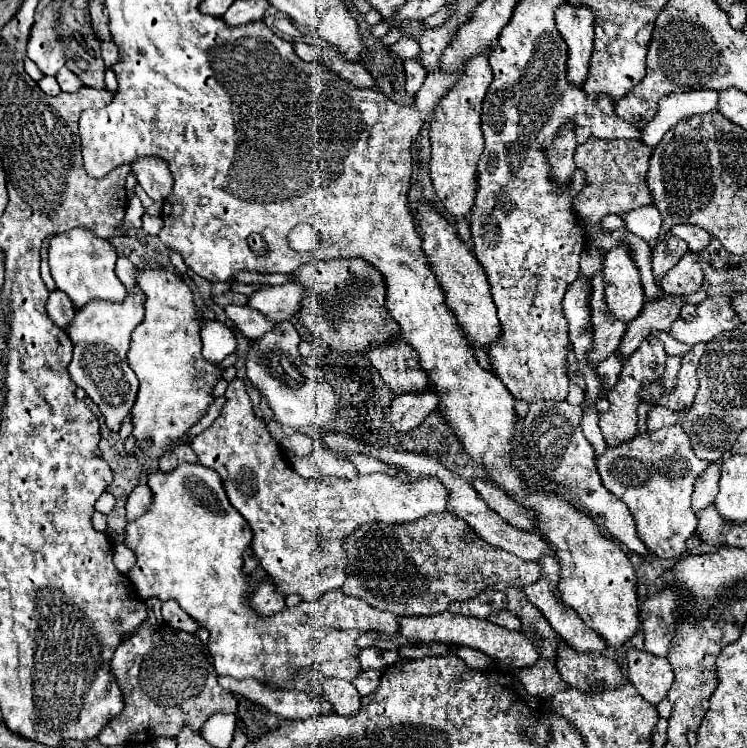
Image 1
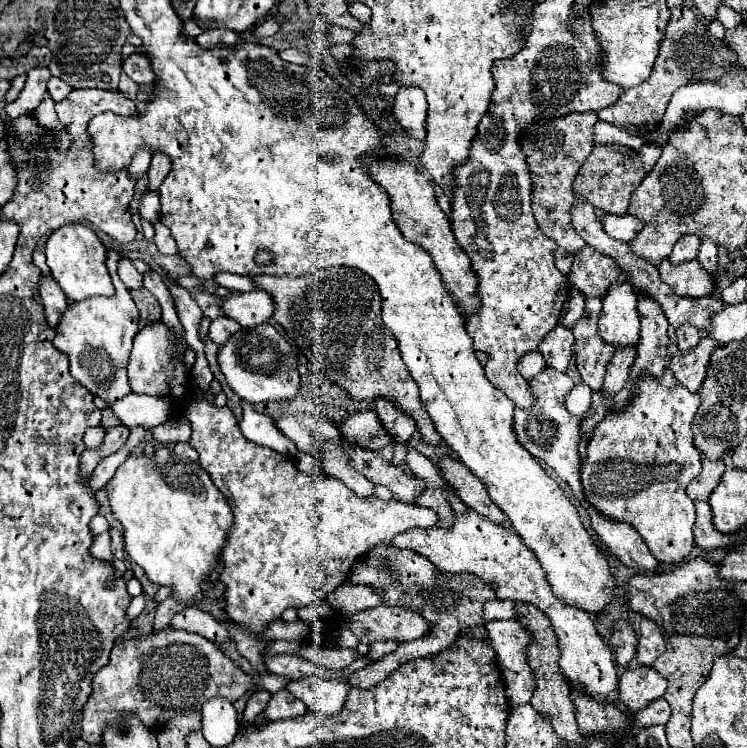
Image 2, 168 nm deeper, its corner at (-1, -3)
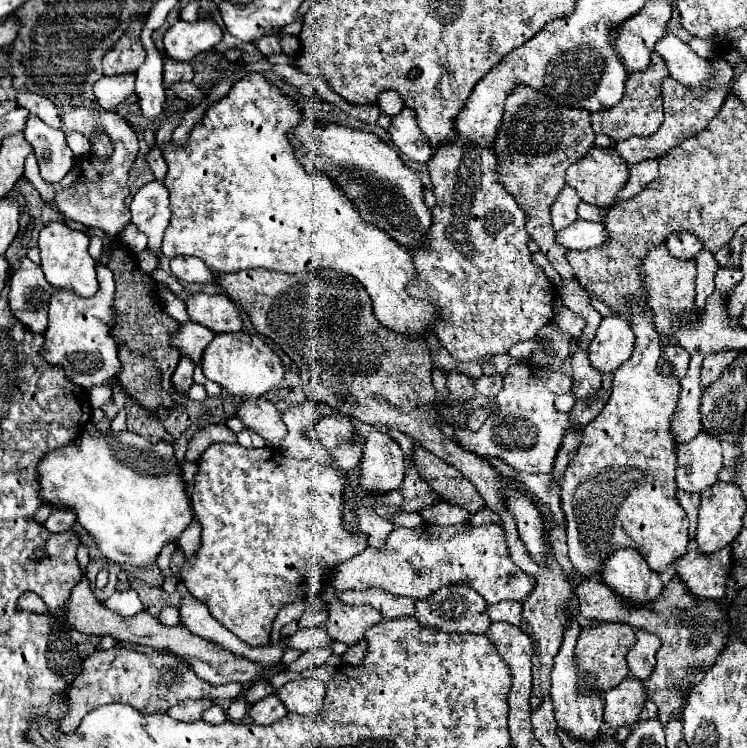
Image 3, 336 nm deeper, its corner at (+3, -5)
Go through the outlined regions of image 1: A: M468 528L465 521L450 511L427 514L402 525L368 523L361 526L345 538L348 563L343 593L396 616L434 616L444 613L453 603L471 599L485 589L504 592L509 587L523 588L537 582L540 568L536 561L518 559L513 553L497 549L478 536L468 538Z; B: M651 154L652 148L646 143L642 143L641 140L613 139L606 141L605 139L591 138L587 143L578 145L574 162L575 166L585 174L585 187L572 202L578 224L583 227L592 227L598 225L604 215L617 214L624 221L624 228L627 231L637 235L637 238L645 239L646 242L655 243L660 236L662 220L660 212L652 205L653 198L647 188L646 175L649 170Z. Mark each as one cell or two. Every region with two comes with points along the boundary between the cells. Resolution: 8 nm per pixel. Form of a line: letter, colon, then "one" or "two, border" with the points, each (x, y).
A: one
B: two, border (651, 204), (644, 204), (619, 214)

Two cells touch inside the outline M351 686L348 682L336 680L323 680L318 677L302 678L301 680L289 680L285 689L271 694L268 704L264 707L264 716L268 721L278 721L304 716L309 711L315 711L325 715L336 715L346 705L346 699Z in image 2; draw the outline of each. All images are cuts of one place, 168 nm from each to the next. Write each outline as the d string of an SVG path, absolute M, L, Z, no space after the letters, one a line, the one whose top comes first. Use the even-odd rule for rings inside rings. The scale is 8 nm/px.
M308 677L301 680L289 680L285 690L302 700L309 711L336 715L346 705L350 688L348 682Z
M285 689L271 694L263 711L268 721L292 719L297 716L304 716L307 712L309 712L308 706Z

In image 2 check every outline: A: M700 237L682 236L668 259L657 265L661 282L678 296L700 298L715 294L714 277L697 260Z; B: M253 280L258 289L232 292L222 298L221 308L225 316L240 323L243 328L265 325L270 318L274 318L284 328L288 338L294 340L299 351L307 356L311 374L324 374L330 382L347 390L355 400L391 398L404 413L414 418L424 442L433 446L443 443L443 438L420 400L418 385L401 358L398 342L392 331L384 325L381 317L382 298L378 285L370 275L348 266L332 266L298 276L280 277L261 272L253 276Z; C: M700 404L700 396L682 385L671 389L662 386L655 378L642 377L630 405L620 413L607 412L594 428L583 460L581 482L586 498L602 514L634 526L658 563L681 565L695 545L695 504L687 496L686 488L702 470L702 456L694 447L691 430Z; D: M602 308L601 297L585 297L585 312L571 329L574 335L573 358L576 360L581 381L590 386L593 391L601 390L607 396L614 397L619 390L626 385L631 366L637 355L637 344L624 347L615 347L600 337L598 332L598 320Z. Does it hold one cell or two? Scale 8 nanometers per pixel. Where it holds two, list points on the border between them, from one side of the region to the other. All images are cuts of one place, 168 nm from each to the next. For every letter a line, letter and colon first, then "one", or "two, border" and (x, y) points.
A: two, border (667, 259), (675, 263), (696, 259)
B: two, border (258, 289), (261, 288), (271, 295), (274, 302), (273, 317)
C: one
D: two, border (617, 347), (605, 366), (601, 389)

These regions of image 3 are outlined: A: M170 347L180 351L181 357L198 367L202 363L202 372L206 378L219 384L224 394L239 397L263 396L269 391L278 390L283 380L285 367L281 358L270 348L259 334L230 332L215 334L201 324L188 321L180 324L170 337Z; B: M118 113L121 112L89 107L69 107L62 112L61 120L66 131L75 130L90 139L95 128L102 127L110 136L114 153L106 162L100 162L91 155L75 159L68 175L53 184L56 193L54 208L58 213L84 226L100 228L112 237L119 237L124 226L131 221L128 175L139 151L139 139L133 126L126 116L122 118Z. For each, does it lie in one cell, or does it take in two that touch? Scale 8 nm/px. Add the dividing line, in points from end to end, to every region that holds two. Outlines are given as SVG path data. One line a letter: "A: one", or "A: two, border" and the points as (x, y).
A: two, border (215, 334), (200, 354), (201, 362)
B: one

